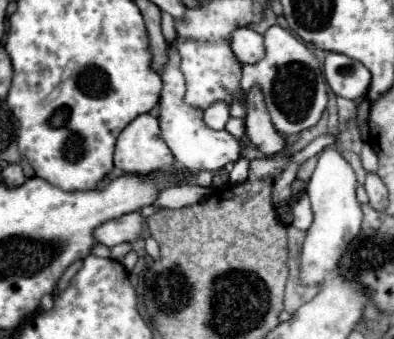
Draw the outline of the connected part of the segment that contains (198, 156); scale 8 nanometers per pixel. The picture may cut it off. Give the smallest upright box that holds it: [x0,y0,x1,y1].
[159,49,241,171]

